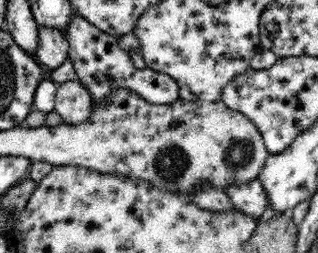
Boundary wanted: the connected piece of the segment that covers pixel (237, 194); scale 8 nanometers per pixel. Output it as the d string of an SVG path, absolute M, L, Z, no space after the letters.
M255 179L253 183L247 185L229 185L227 195L233 203L235 209L243 211L245 215L251 215L257 221L263 221L263 213L271 207L271 203L267 201L267 193L263 189L263 185L259 183L259 179Z

